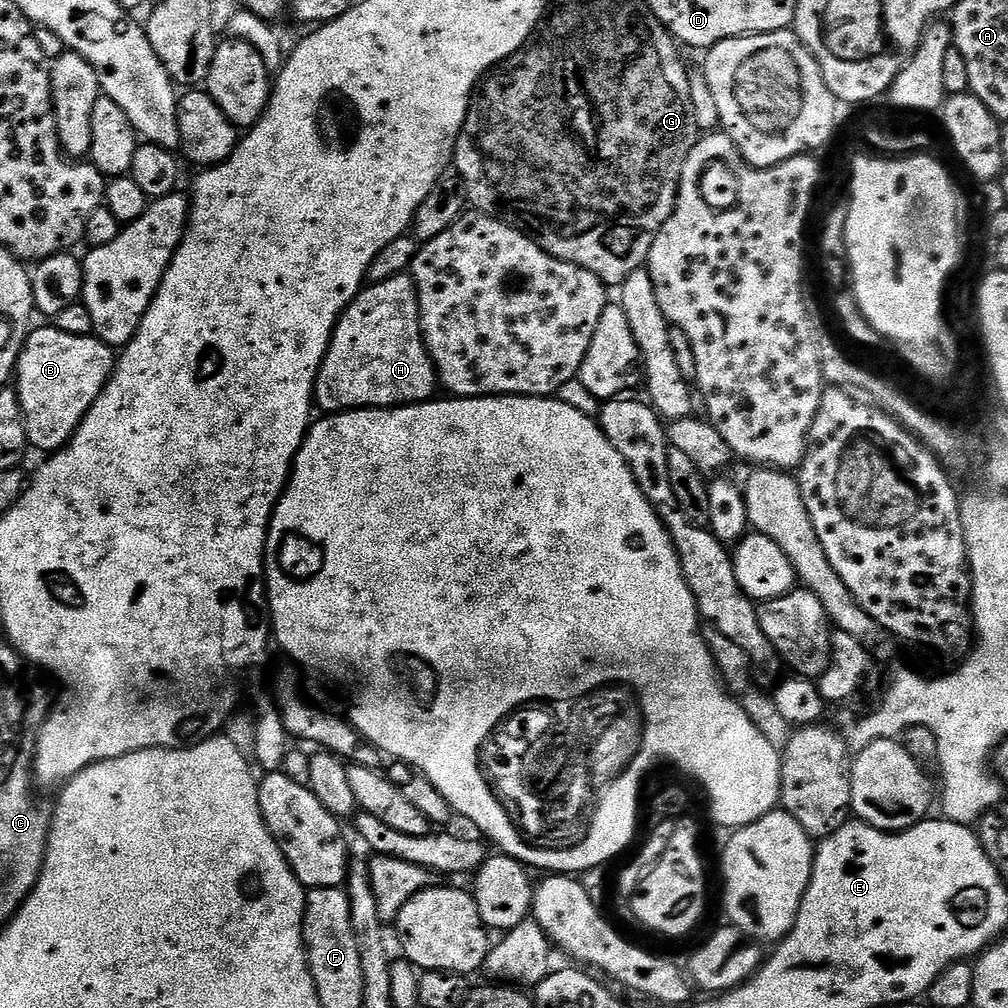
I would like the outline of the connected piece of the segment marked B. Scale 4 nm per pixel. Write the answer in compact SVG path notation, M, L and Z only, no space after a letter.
M55 326L29 331L14 373L29 445L41 448L44 454L63 448L108 385L113 367L113 349L95 335L66 334Z

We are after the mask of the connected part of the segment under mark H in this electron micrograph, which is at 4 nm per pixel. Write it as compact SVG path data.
M411 275L395 276L386 282L369 283L340 316L332 341L316 379L314 404L321 413L352 412L355 408L399 408L431 401L438 392L436 368L424 345L420 328L420 299Z

